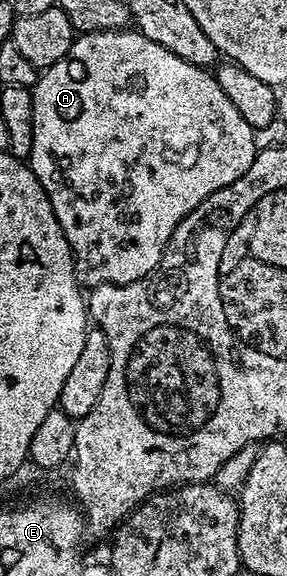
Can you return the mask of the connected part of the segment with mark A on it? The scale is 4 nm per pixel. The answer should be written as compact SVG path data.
M121 30L118 32L86 32L77 35L72 41L70 50L58 62L43 69L42 75L32 89L34 98L34 146L30 157L30 167L38 178L42 190L50 198L50 206L54 206L54 214L58 218L58 226L62 226L62 234L66 234L66 242L72 251L76 280L81 289L91 290L103 284L129 284L149 276L160 265L162 254L174 234L174 230L186 218L186 214L201 204L210 194L230 186L254 162L258 151L257 133L234 110L234 102L222 94L222 86L218 86L215 75L211 71L194 66L178 54L170 54L166 46L158 46L158 42L150 42L141 32Z

